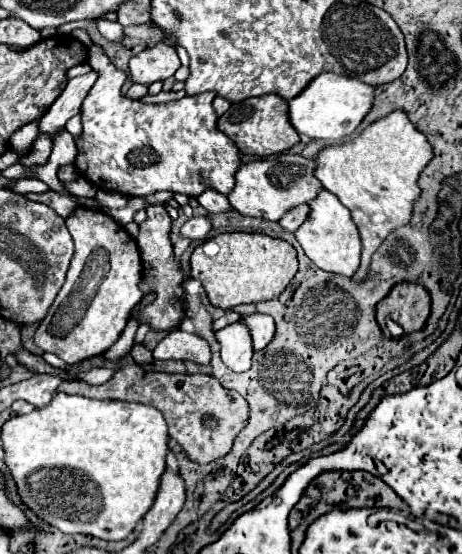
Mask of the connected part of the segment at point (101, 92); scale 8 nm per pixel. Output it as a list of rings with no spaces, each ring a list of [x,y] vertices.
[[[91,46],[89,64],[99,78],[81,104],[83,132],[75,138],[75,166],[91,184],[127,196],[173,190],[197,198],[209,186],[223,194],[231,192],[239,150],[215,126],[217,114],[211,108],[215,94],[185,96],[167,104],[145,104],[121,94],[125,74],[109,62],[99,46]]]

